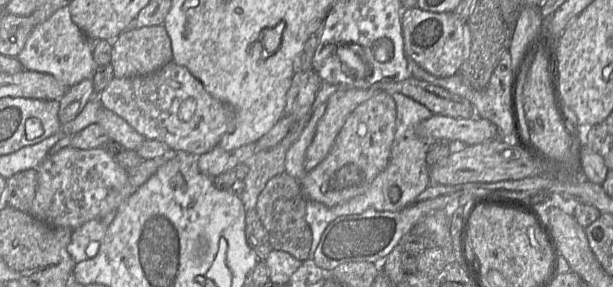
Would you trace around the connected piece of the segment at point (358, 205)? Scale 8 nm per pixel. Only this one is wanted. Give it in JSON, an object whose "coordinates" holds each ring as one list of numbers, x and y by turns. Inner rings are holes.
{"coordinates":[[393,93,390,95,396,104,397,113,388,166,377,175,366,192,348,201,328,207,322,203,307,200,305,216,312,234,310,258,313,257,323,232,332,221,342,216,361,214,367,210,399,211,411,203,430,185,429,167,426,164,429,142,420,139,416,135,416,127,422,121,430,118,433,113,424,105,403,94],[393,186,398,187,401,191,401,196,396,202,392,202,387,194,389,188]]}

